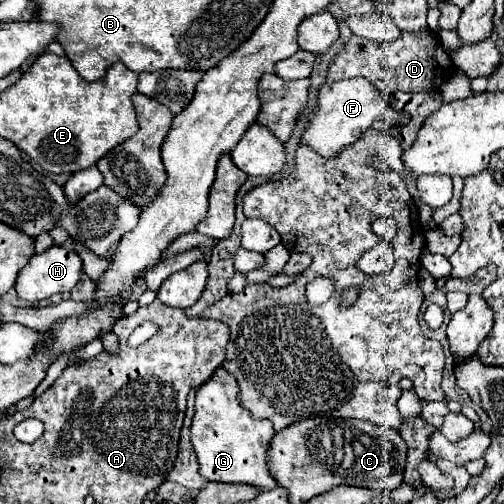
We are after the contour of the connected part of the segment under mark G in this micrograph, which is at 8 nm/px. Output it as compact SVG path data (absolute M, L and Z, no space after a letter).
M223 368L197 388L195 414L191 424L191 444L197 452L201 474L209 482L249 484L257 490L271 490L277 486L267 466L267 450L275 436L275 430L265 420L253 420L251 414L237 400L239 386L235 378Z

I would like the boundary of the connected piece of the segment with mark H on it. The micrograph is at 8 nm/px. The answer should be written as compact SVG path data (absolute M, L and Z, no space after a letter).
M53 246L43 254L35 254L17 274L17 282L15 282L17 296L27 302L37 302L37 300L49 298L53 294L71 292L81 280L81 266L83 266L83 262L77 256L77 252L67 250L63 246Z

